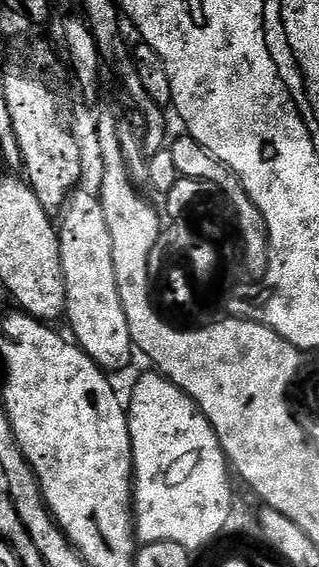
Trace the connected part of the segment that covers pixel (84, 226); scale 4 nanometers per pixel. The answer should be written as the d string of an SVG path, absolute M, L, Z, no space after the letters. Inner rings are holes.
M78 189L74 191L69 202L65 204L60 212L59 218L59 245L61 246L61 264L63 265L63 277L65 278L65 314L64 318L69 319L69 327L73 330L72 338L82 351L88 353L91 361L95 361L98 367L106 373L117 371L120 367L128 365L131 361L131 347L133 346L133 338L131 337L131 329L127 329L127 313L123 313L123 301L119 301L119 285L115 285L115 261L111 261L111 232L107 230L107 221L103 221L103 205L100 198L96 194L93 195L86 189Z

